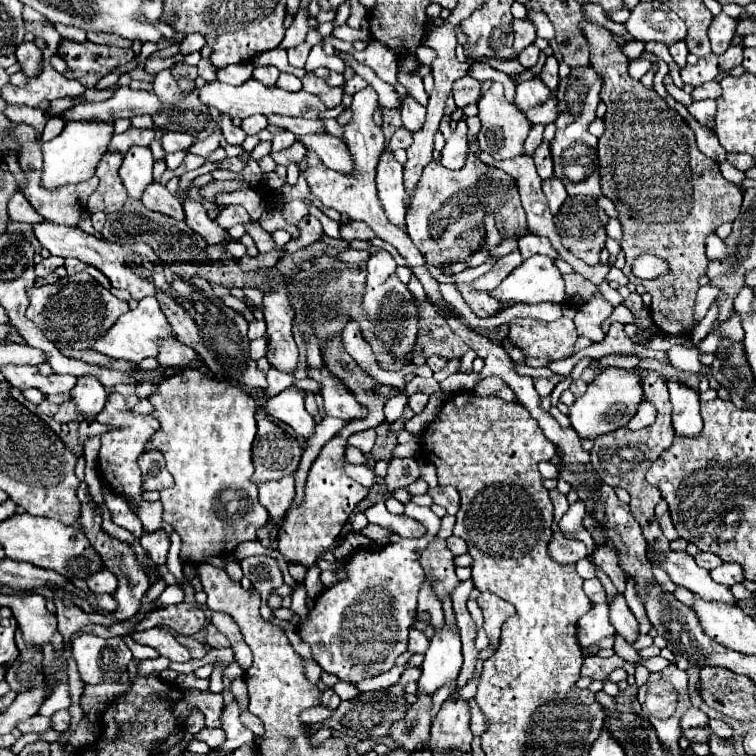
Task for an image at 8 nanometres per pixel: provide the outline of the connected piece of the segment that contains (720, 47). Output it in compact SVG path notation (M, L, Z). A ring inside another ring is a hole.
M723 12L713 18L713 22L709 26L709 40L711 40L713 54L723 54L729 48L731 38L735 34L735 26L737 26L737 20L729 18Z

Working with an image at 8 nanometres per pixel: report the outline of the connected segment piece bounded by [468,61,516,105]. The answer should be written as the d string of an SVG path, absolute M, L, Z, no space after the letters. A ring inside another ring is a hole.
M475 61L470 66L468 74L480 83L487 81L501 82L505 85L505 96L507 96L507 100L509 100L511 104L515 104L516 85L507 74L492 68L488 63L479 61Z

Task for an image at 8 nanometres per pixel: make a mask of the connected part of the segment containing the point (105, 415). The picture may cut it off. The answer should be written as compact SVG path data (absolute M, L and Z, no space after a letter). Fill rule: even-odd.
M117 392L107 396L107 406L97 416L97 420L103 424L117 426L117 430L111 430L111 432L103 434L103 438L101 438L101 450L99 450L99 474L101 476L99 478L105 480L105 484L111 490L123 494L125 498L131 498L131 502L137 506L137 508L133 508L133 512L141 518L143 528L147 532L155 532L157 528L161 528L161 502L149 504L141 498L141 472L137 466L137 458L139 458L139 454L143 454L143 448L149 442L149 438L159 430L159 422L147 414L133 414L127 408L125 398Z

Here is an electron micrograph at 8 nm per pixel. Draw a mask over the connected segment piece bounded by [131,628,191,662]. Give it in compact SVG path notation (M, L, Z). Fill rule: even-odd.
M151 628L151 630L143 630L143 632L133 632L131 638L137 644L155 648L159 652L159 656L165 656L165 658L169 658L173 662L189 662L191 660L189 650L183 648L175 640L175 636L165 628Z

